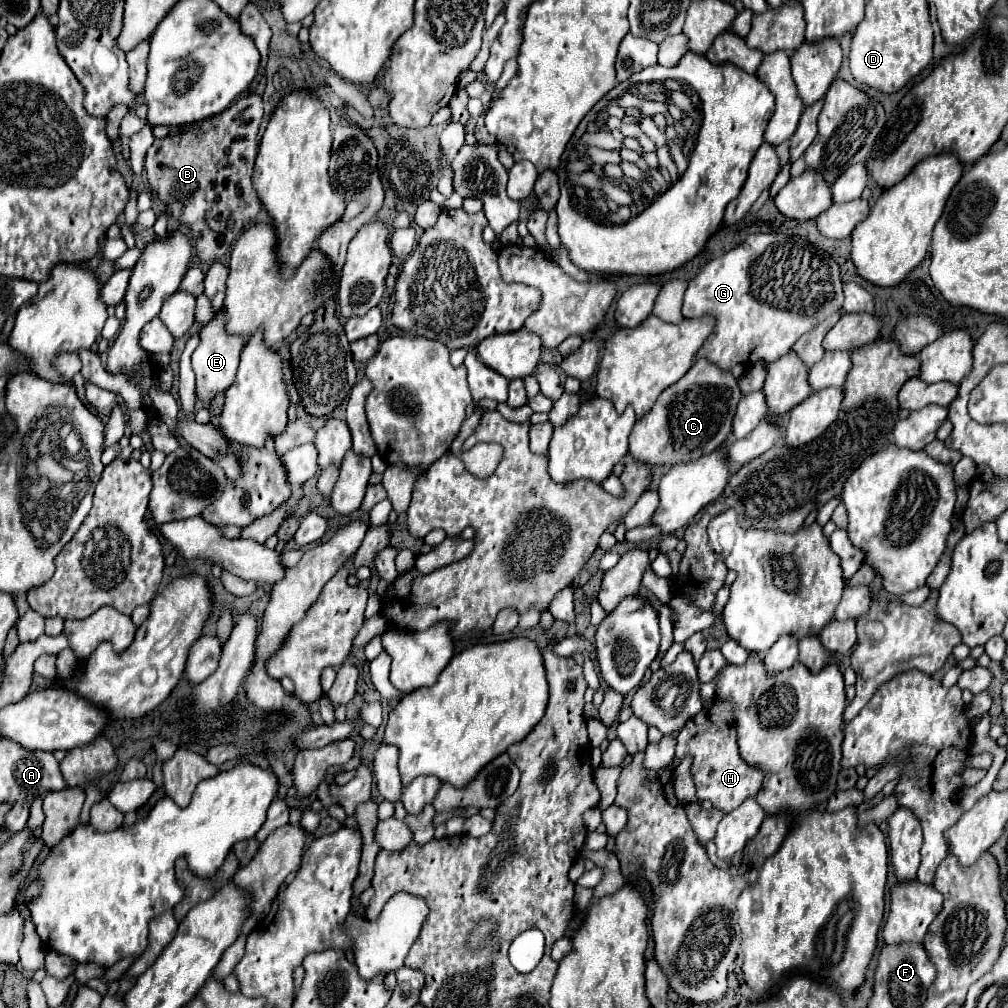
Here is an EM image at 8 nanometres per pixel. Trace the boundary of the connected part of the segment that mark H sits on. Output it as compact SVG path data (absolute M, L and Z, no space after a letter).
M715 696L703 702L703 710L697 716L693 716L679 732L675 748L677 748L677 758L687 758L687 756L693 758L691 772L697 784L697 798L711 800L711 804L725 814L735 810L743 800L757 796L763 784L761 770L749 766L739 756L731 702L719 700Z

